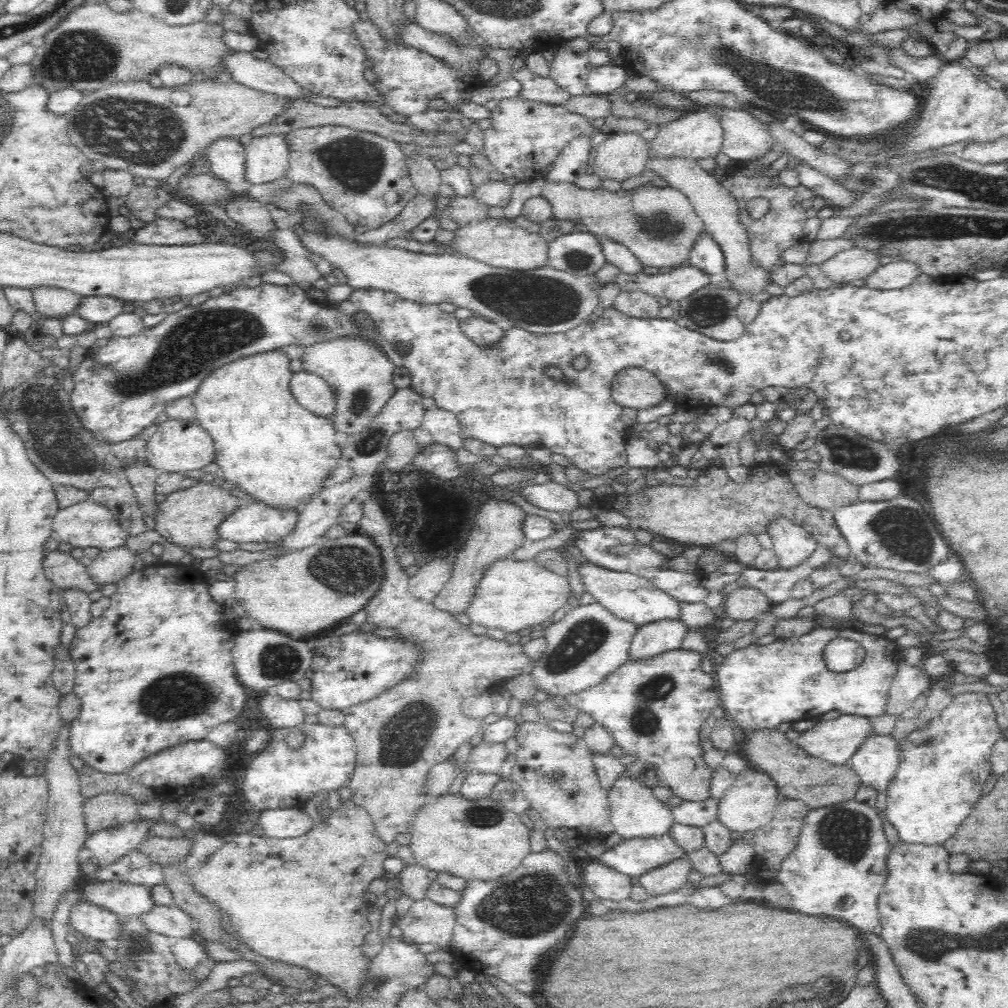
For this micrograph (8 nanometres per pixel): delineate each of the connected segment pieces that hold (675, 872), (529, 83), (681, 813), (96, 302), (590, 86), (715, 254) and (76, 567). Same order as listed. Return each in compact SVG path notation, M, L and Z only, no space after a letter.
M689 857L674 860L673 863L649 870L639 876L638 884L644 887L649 897L676 892L688 884L687 876L691 868Z
M524 66L518 69L514 76L522 85L520 97L533 102L550 104L554 106L566 105L566 102L572 96L560 87L550 76L536 76L530 72L528 67Z
M711 796L704 802L684 802L673 808L673 821L676 824L702 828L717 819L719 799Z
M83 297L75 314L84 317L92 325L106 325L112 318L124 312L124 300L114 297Z
M606 64L594 66L587 78L587 91L590 95L610 95L616 89L623 87L627 78L626 65Z
M704 234L698 238L698 242L692 247L689 254L688 264L710 276L725 272L724 253L710 234Z
M47 552L43 568L45 578L61 592L68 589L88 594L101 587L88 575L88 568L69 553Z

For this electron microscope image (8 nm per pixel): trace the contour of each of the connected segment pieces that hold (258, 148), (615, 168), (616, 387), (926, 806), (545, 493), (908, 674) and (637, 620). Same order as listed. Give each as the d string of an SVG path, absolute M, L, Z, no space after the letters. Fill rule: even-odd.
M281 134L254 137L245 146L244 180L253 184L274 182L285 176L289 150Z
M637 131L610 133L602 143L594 147L591 155L590 171L601 179L612 178L616 182L622 182L626 178L640 174L646 168L648 152L648 141Z
M630 366L618 372L610 382L611 397L624 408L650 408L667 398L666 390L654 373Z
M970 692L957 694L948 708L940 712L938 718L928 720L922 728L914 729L906 738L897 741L898 766L886 790L883 812L902 842L943 844L956 832L982 796L982 786L991 773L989 758L992 746L998 742L1000 736L996 714L986 693Z
M555 481L546 484L529 484L521 492L534 506L560 514L582 508L577 492Z
M906 662L898 665L887 696L885 714L898 717L908 711L916 698L927 692L931 680L922 666L913 667Z
M586 560L578 565L580 566L578 572L580 572L585 592L591 594L594 602L601 604L614 616L632 622L638 627L660 620L679 618L678 601L662 590L658 590L646 578L631 573L608 570Z

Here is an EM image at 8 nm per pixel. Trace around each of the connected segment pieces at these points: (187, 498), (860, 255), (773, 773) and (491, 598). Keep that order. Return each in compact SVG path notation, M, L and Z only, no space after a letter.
M198 482L191 488L170 494L160 503L160 511L155 516L155 538L166 540L178 546L190 548L212 548L220 540L219 524L244 504L234 496L228 486L216 486L210 482Z
M852 247L818 265L827 279L836 285L862 283L880 264L876 253Z
M762 729L749 735L739 734L739 736L747 736L744 750L741 752L743 757L756 764L758 770L770 776L777 784L778 793L786 799L802 801L808 810L852 800L862 786L860 777L849 764L838 766L811 757L776 729Z
M513 555L496 562L479 582L474 600L467 614L474 624L487 629L498 629L506 634L518 633L524 628L540 629L544 621L560 608L568 607L571 589L569 579L546 570L531 560L518 562Z

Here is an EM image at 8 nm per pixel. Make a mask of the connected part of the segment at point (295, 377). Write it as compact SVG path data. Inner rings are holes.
M302 369L292 375L290 388L302 408L318 417L331 420L336 401L333 390L326 381L317 374Z

